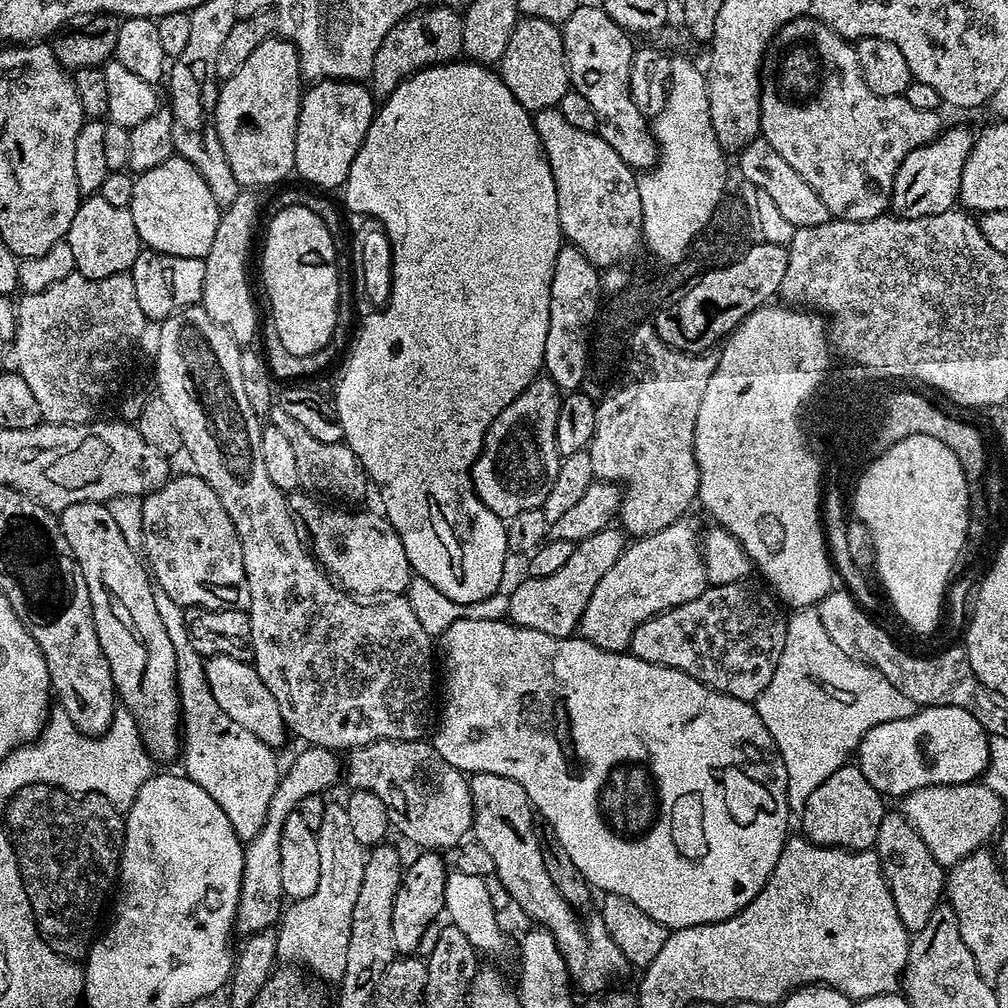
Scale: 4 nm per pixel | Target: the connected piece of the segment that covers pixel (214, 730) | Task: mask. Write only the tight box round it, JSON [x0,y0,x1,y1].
[158,606,282,842]

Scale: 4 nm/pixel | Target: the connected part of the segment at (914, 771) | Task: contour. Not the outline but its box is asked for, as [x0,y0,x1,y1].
[854,706,988,798]

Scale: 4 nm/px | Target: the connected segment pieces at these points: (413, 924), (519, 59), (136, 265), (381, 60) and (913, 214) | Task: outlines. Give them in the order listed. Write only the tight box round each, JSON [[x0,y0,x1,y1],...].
[[390,850,449,954],[498,17,570,114],[130,248,206,322],[368,4,463,102],[891,127,973,220]]

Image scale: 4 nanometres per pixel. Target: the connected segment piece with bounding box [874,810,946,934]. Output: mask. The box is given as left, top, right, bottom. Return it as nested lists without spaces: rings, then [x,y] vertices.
[[[896,810],[885,811],[882,826],[878,826],[874,851],[880,857],[880,865],[890,886],[894,906],[898,906],[898,918],[902,918],[902,926],[906,926],[912,934],[922,930],[922,926],[926,926],[930,914],[934,914],[936,905],[941,903],[945,895],[945,869],[934,862],[930,850],[926,850],[926,842],[918,838],[910,822],[906,822],[906,818]]]

